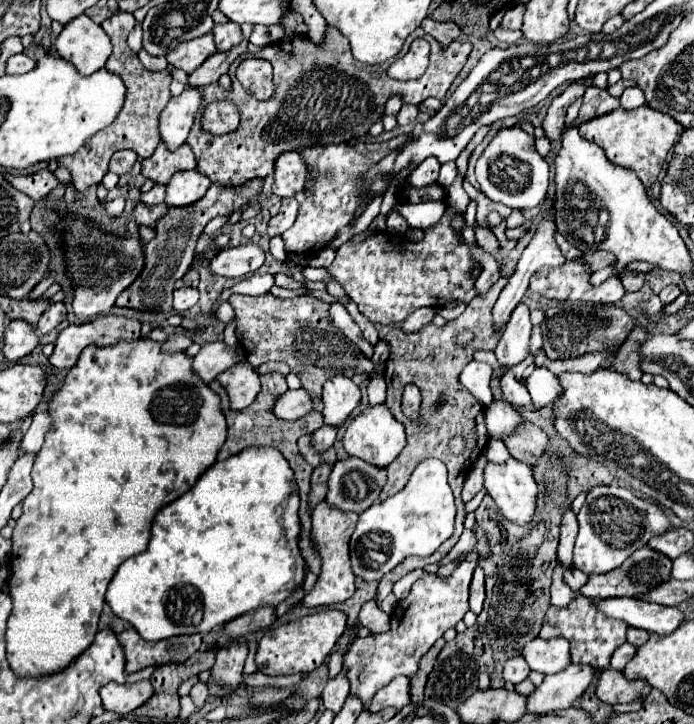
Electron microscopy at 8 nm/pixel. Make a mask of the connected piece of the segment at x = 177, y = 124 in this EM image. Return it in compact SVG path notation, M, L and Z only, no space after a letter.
M186 87L182 95L172 97L160 115L160 137L168 145L168 149L180 147L194 125L194 117L198 115L202 105L202 89Z

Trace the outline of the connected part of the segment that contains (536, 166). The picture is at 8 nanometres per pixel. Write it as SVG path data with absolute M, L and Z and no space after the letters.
M510 127L502 129L484 149L476 163L476 179L480 191L494 203L502 203L512 209L534 209L546 199L550 167L546 159L534 149L534 137L520 127Z

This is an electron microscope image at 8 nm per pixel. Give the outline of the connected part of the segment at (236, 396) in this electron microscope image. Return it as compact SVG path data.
M248 361L236 363L232 369L224 371L218 381L226 387L230 395L230 405L236 411L246 409L260 393L260 375Z

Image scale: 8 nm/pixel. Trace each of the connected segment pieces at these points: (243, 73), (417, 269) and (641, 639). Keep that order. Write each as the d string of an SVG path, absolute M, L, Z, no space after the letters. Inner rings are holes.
M244 59L236 71L236 77L256 99L270 99L274 93L272 65L264 59Z
M446 211L438 225L424 231L420 243L386 232L374 233L356 245L344 243L328 271L372 323L398 325L424 305L444 307L452 299L470 303L476 291L474 277L468 273L476 261L470 259L464 239L450 229L450 219L452 213Z
M628 627L628 643L632 643L634 647L640 647L648 641L650 633L644 629L636 629L636 627Z

